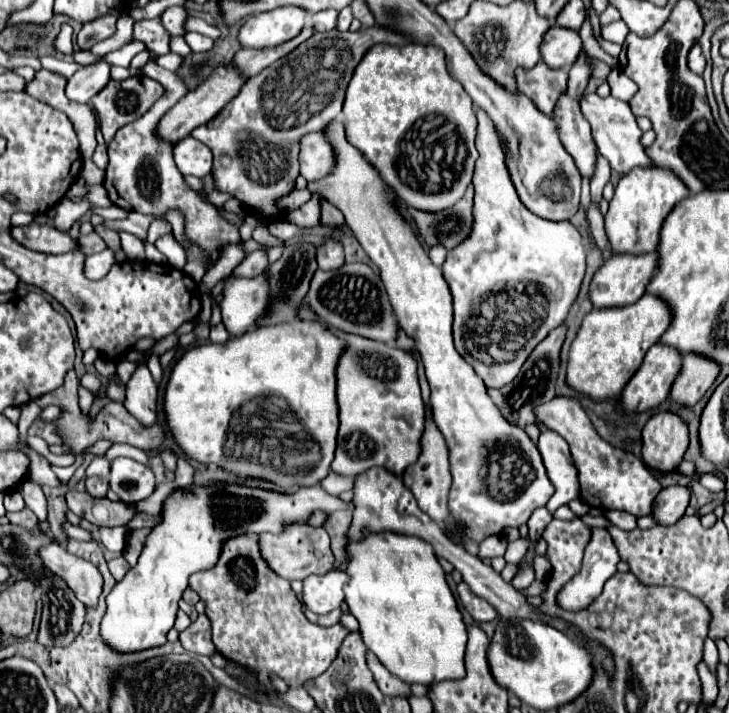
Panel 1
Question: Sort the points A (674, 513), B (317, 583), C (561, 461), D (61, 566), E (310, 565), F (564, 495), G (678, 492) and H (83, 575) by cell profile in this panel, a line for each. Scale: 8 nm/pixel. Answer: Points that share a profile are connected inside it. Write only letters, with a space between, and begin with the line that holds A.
A G
B
C F
D H
E

